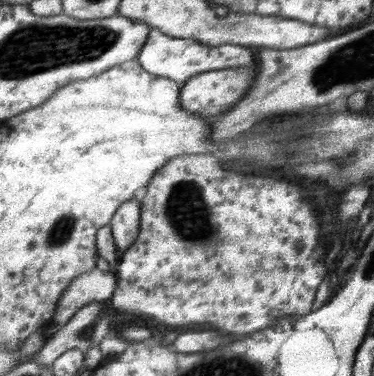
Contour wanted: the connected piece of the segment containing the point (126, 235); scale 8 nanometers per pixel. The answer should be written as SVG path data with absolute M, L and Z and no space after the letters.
M135 199L120 208L115 219L112 219L110 225L121 254L126 254L138 241L142 230L142 214L142 204Z

